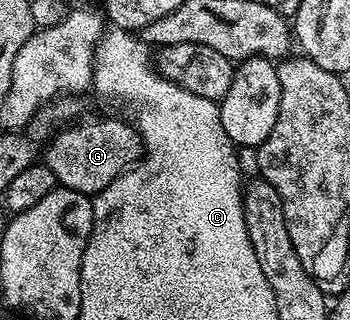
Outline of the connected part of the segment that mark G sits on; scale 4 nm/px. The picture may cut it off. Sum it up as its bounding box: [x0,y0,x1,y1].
[44,117,144,196]

